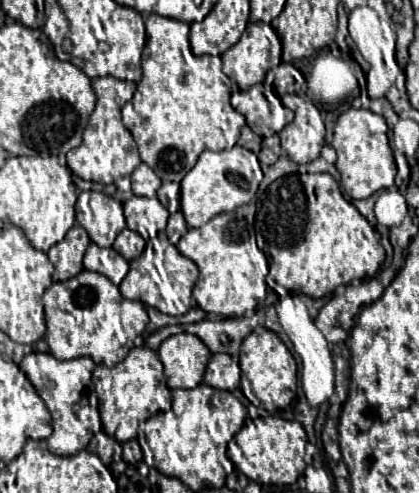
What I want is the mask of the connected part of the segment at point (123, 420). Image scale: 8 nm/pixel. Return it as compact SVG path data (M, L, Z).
M135 346L133 350L129 350L127 358L113 368L97 366L93 370L92 382L99 400L103 430L119 442L135 438L141 420L147 420L157 412L171 409L171 390L163 375L163 364L157 352L149 350L147 346Z

